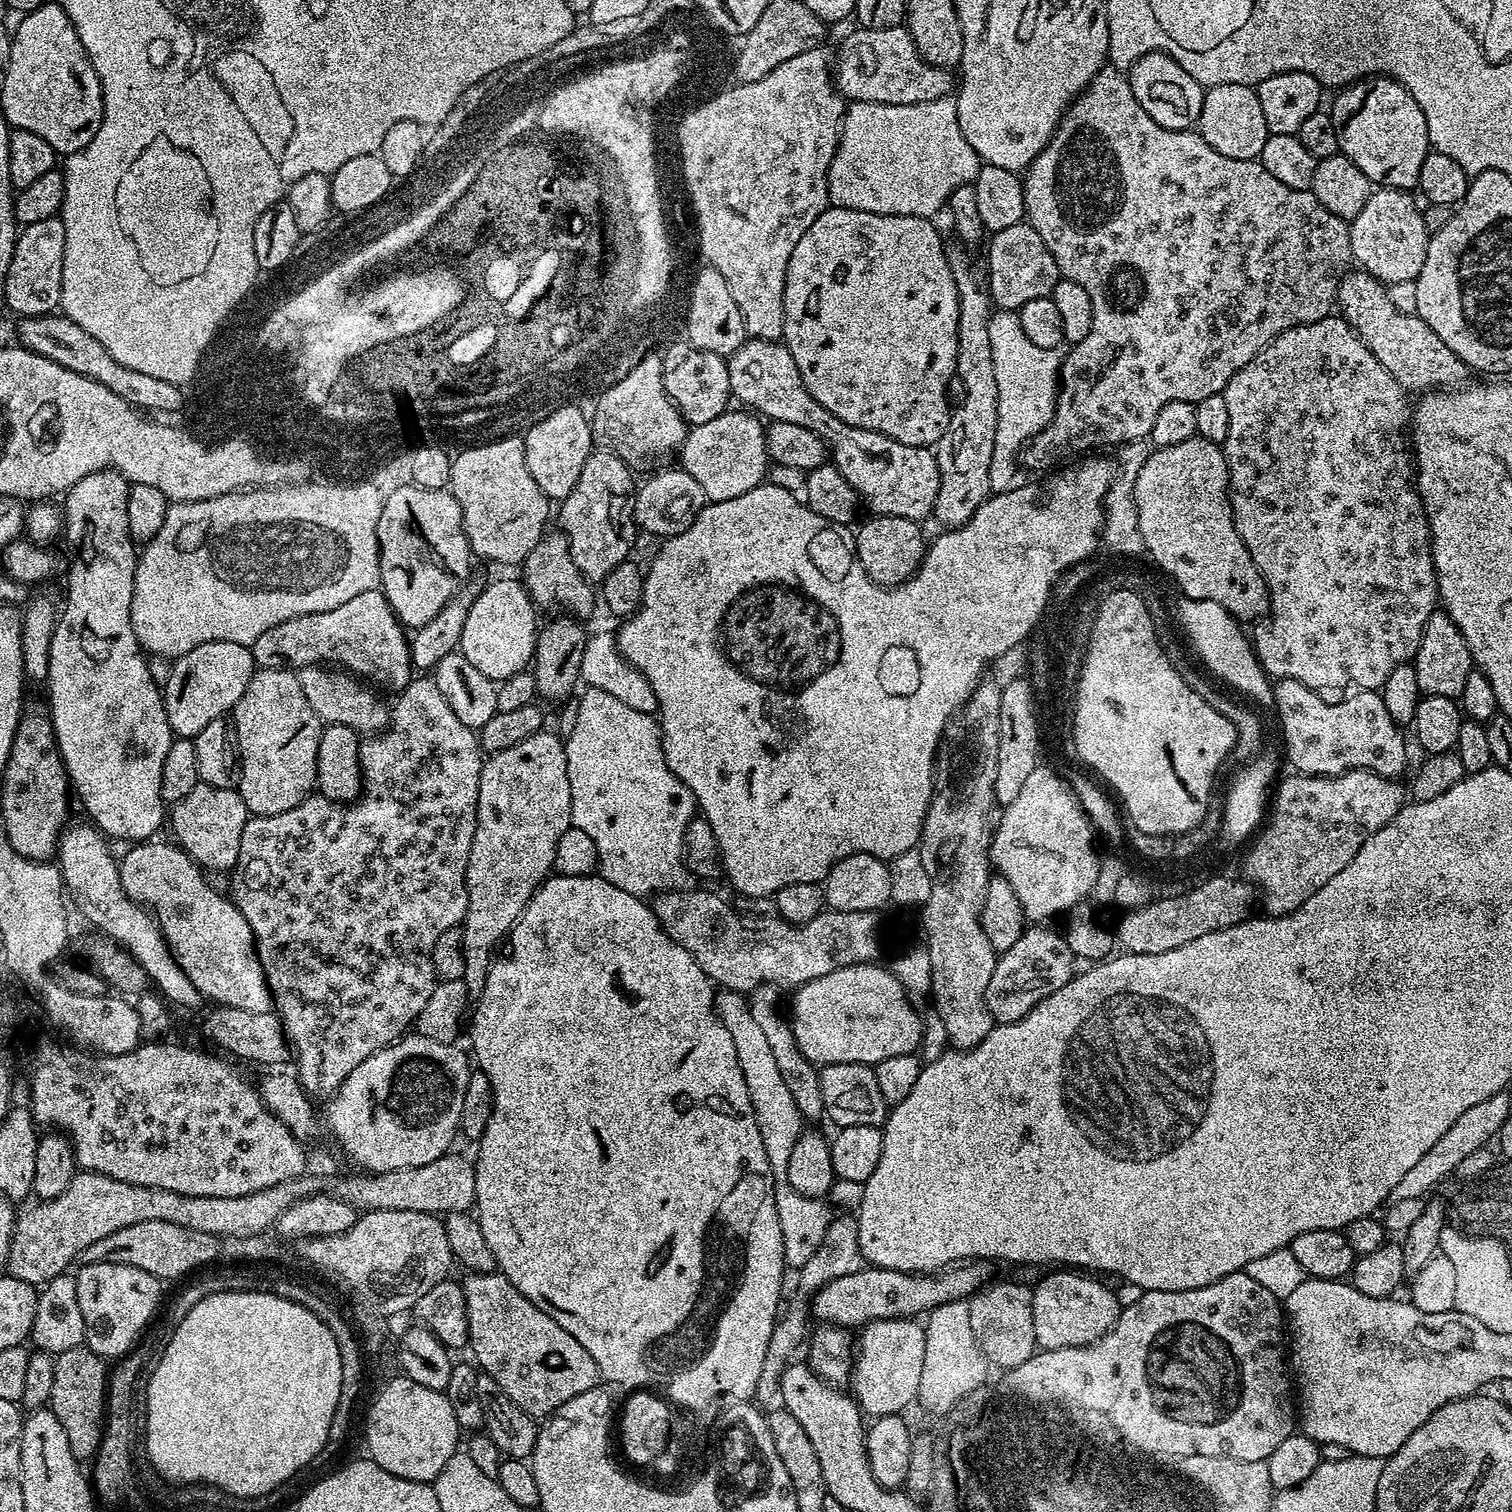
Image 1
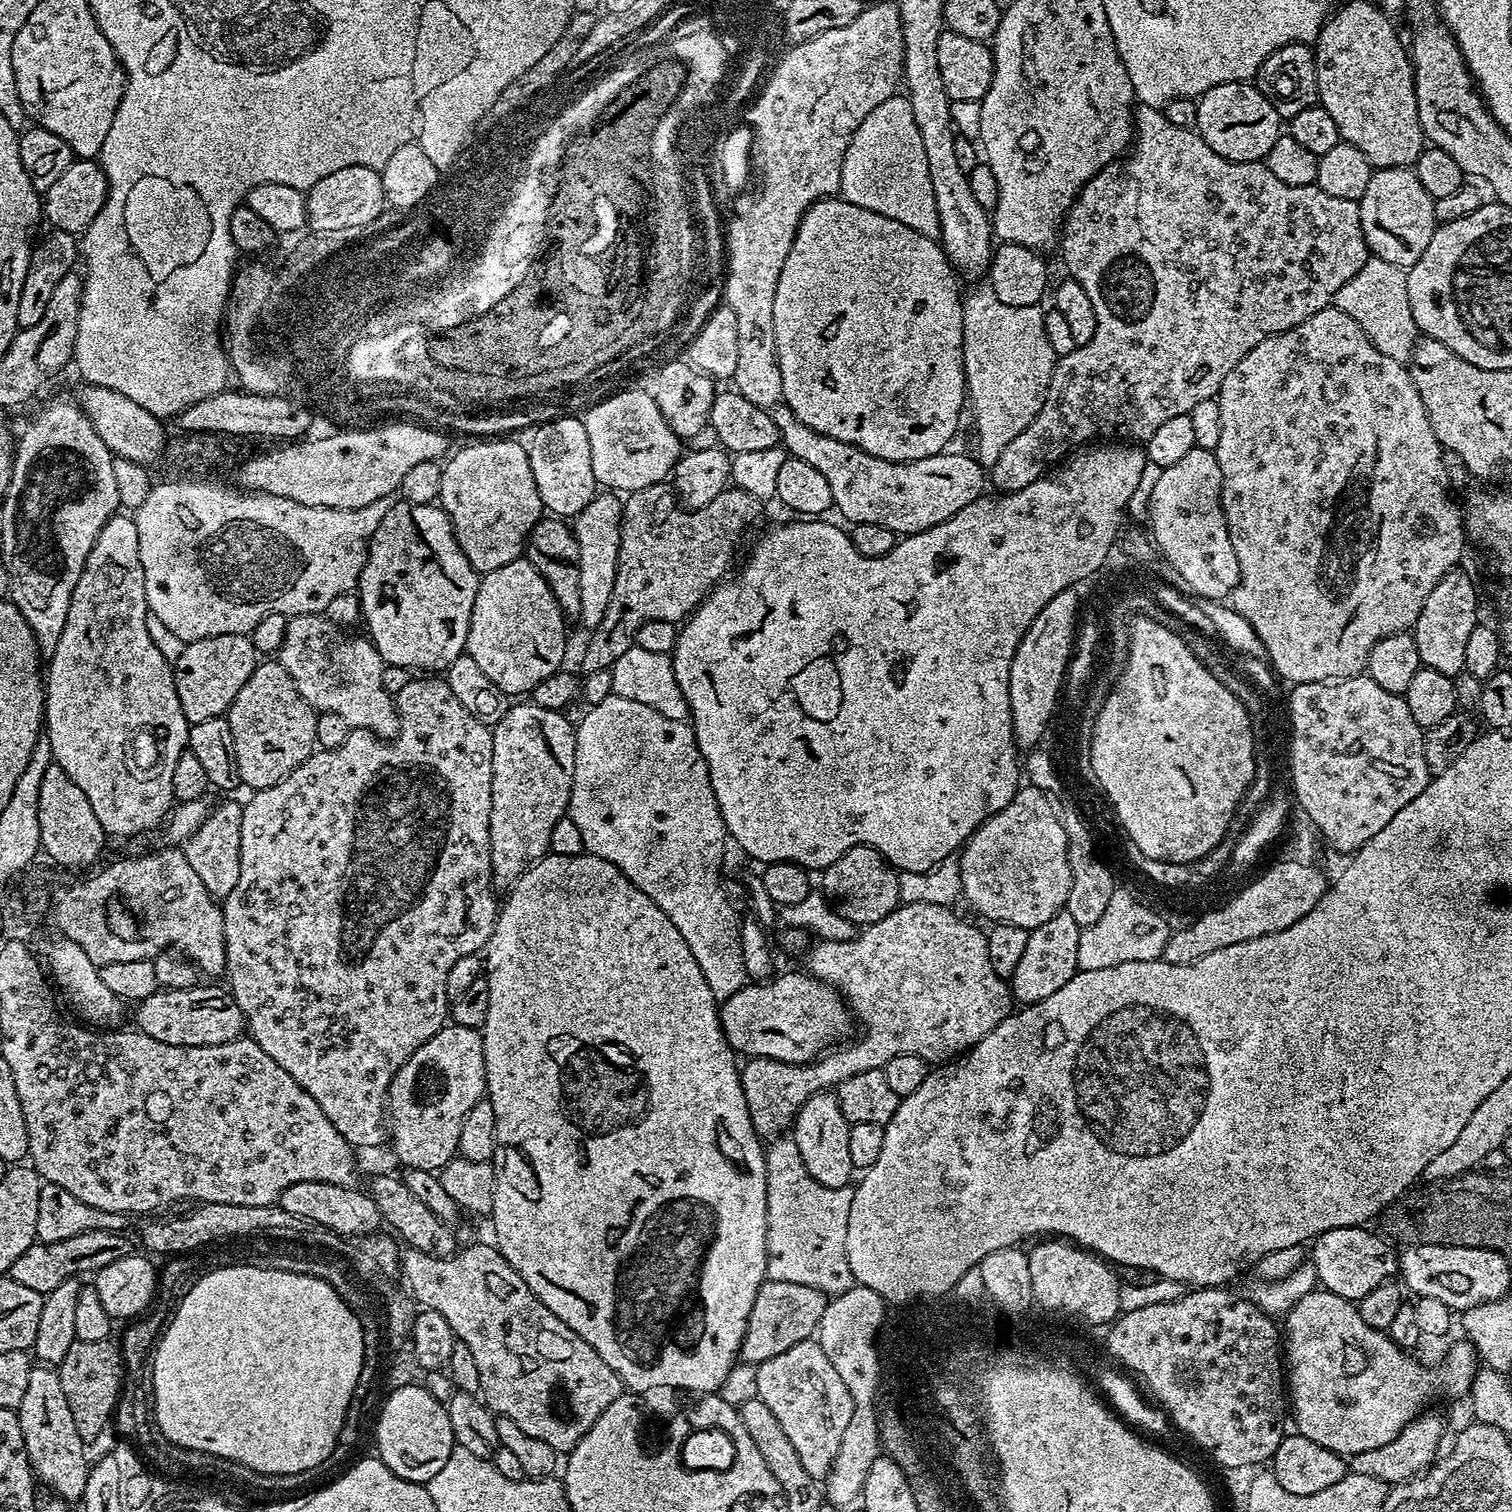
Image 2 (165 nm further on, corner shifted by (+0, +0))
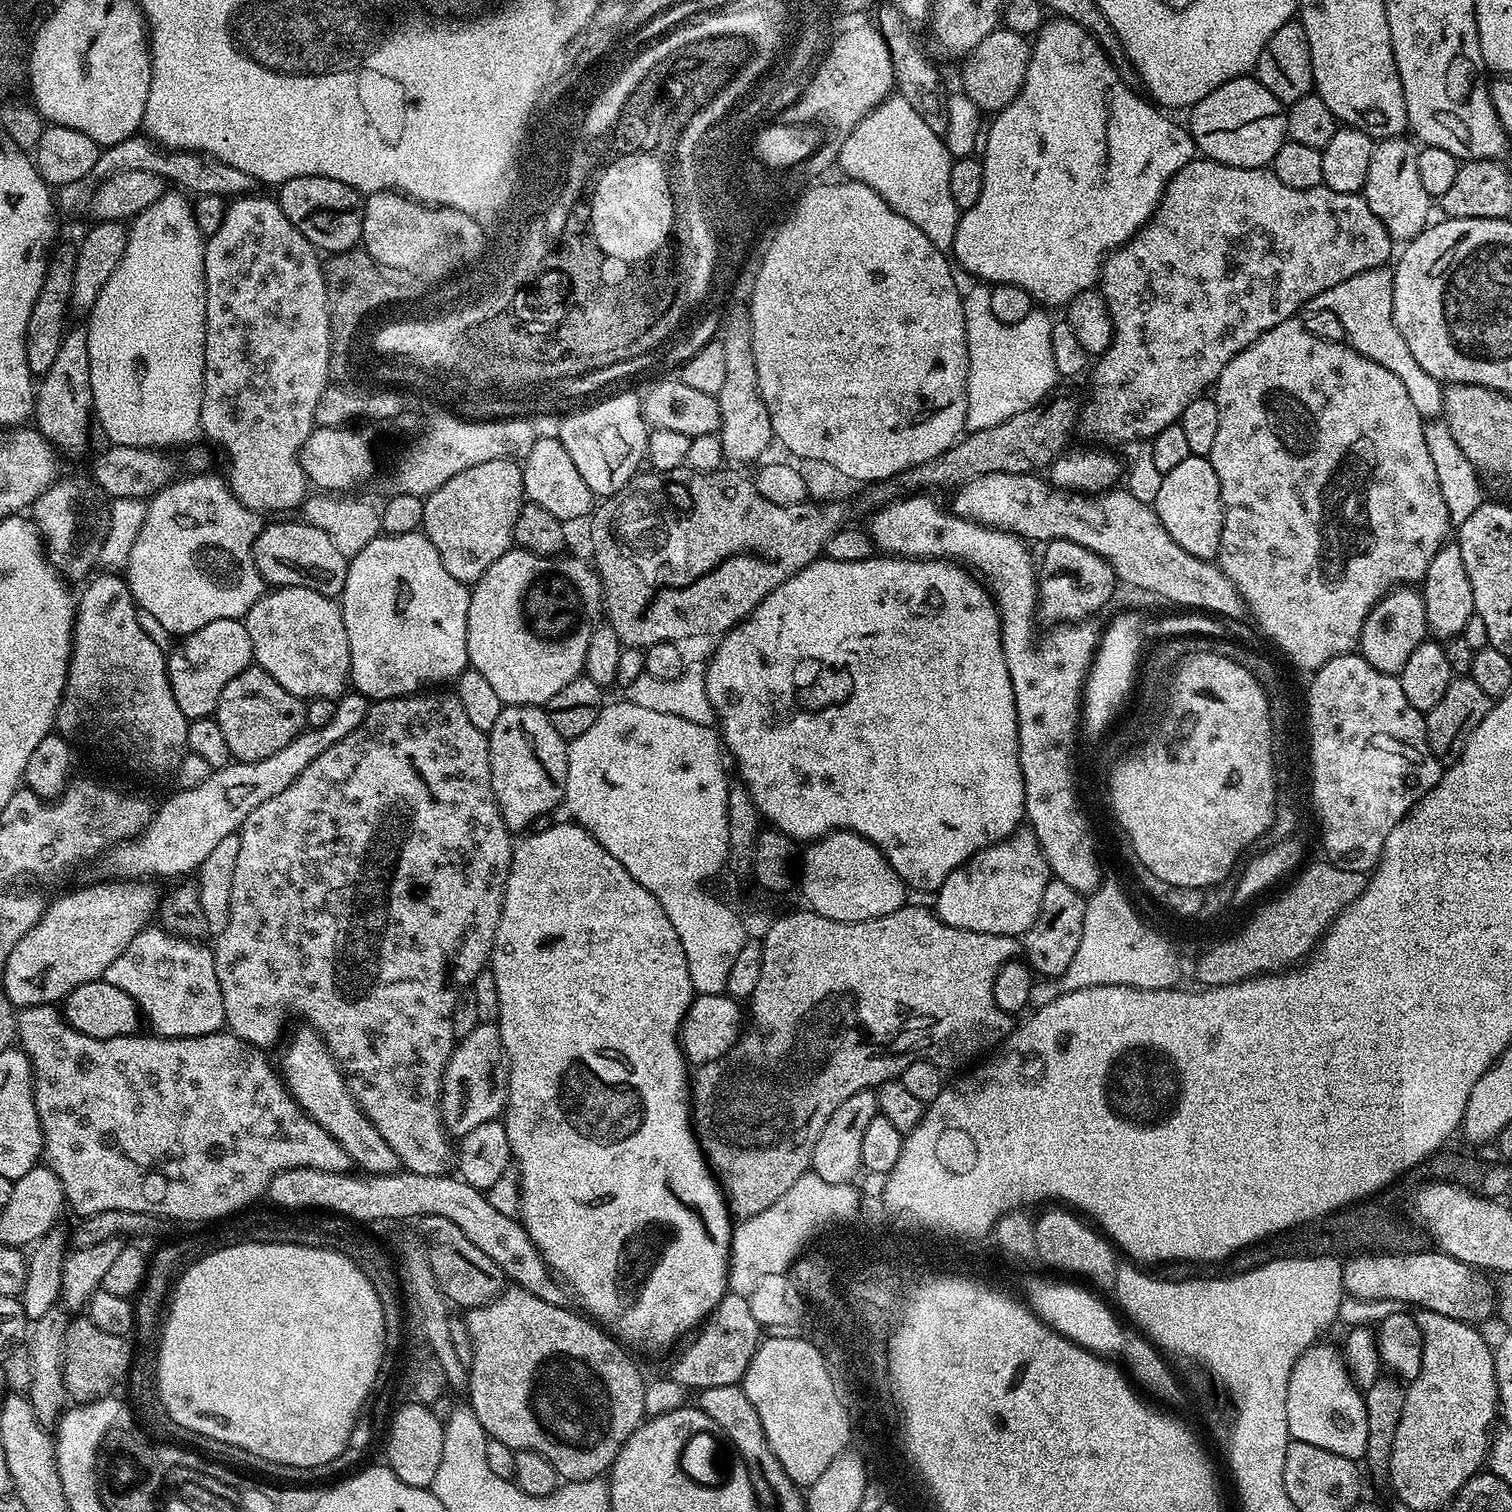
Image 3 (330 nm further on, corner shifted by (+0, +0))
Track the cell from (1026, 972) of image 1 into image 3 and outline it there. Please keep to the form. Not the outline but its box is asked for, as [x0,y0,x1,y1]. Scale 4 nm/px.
[1022,880,1085,977]

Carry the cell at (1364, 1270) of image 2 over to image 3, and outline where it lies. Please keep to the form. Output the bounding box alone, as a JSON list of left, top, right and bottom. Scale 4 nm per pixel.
[1343,1250,1498,1322]

